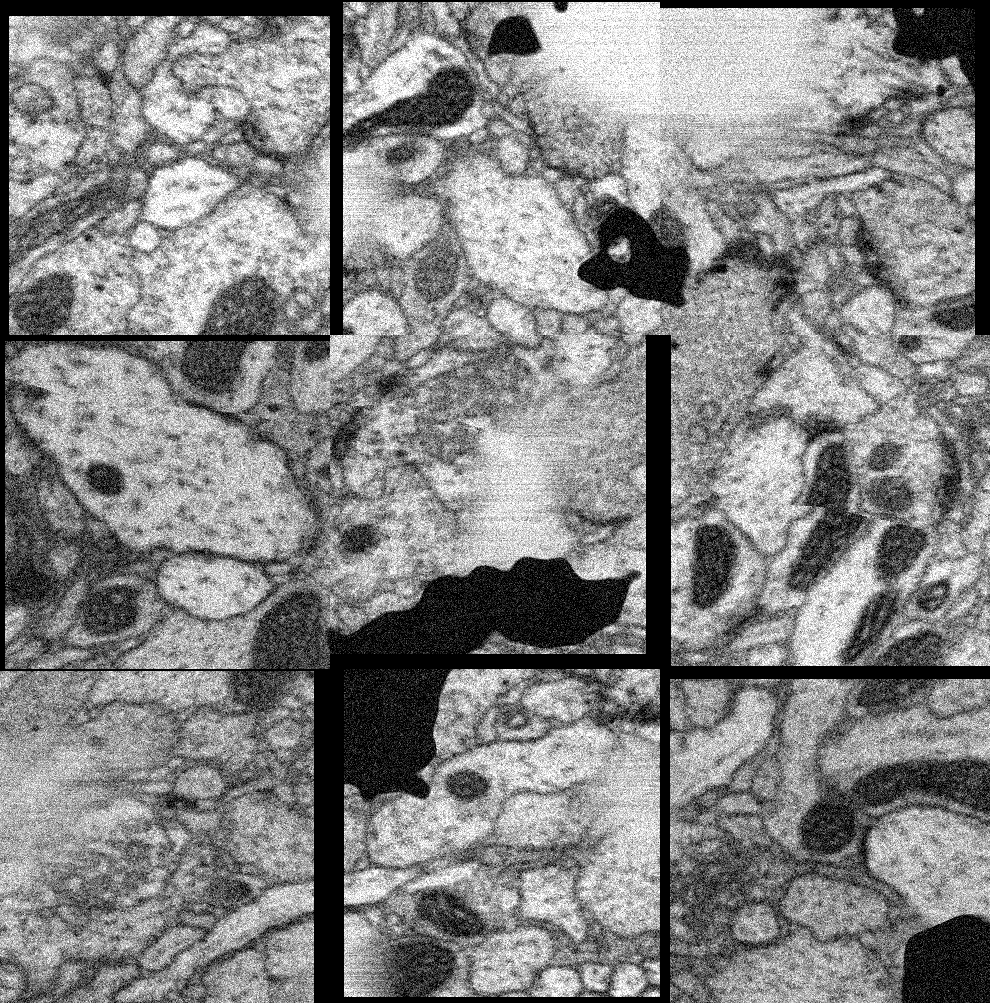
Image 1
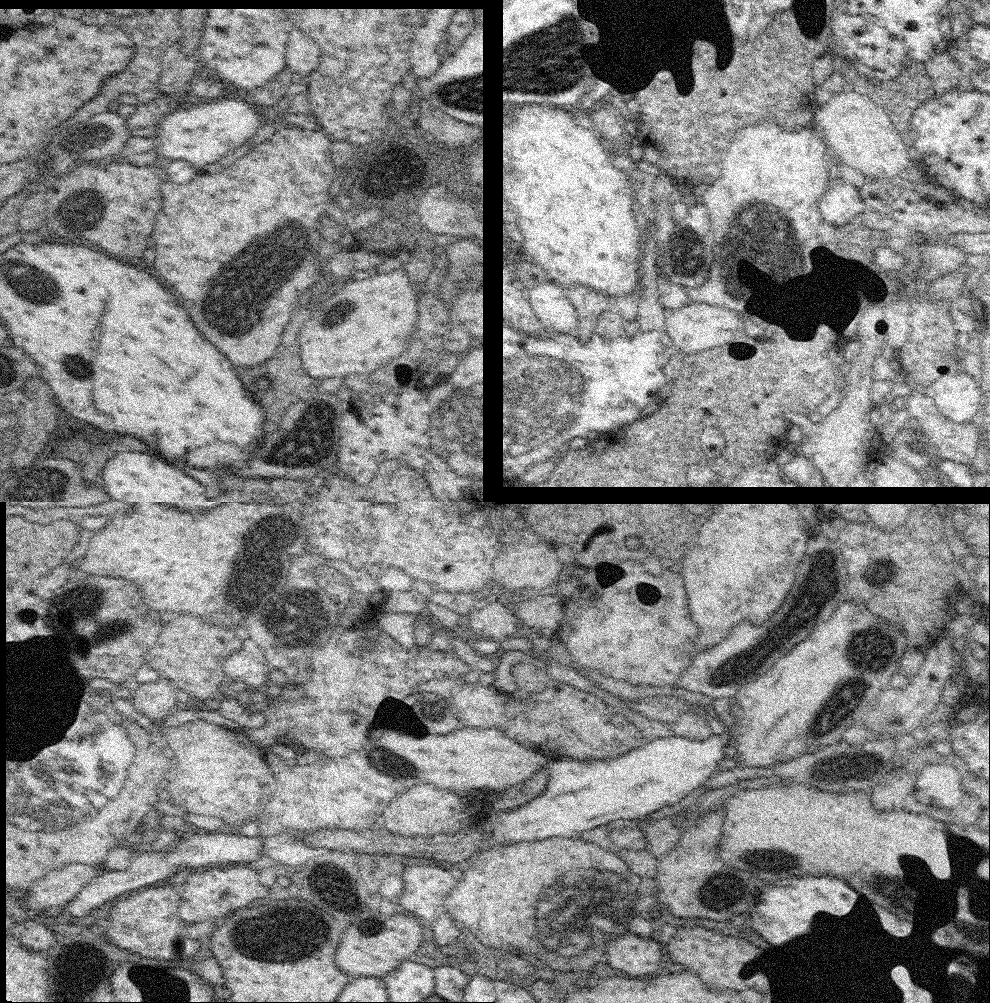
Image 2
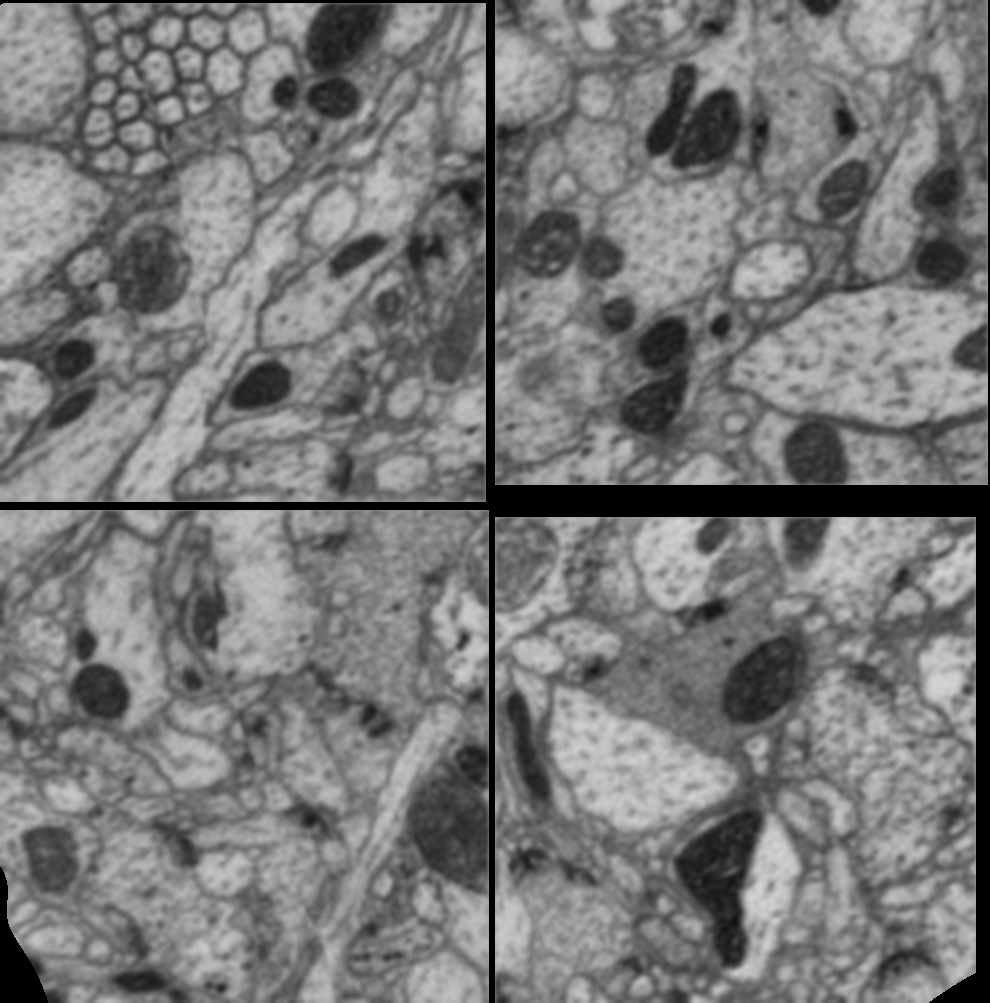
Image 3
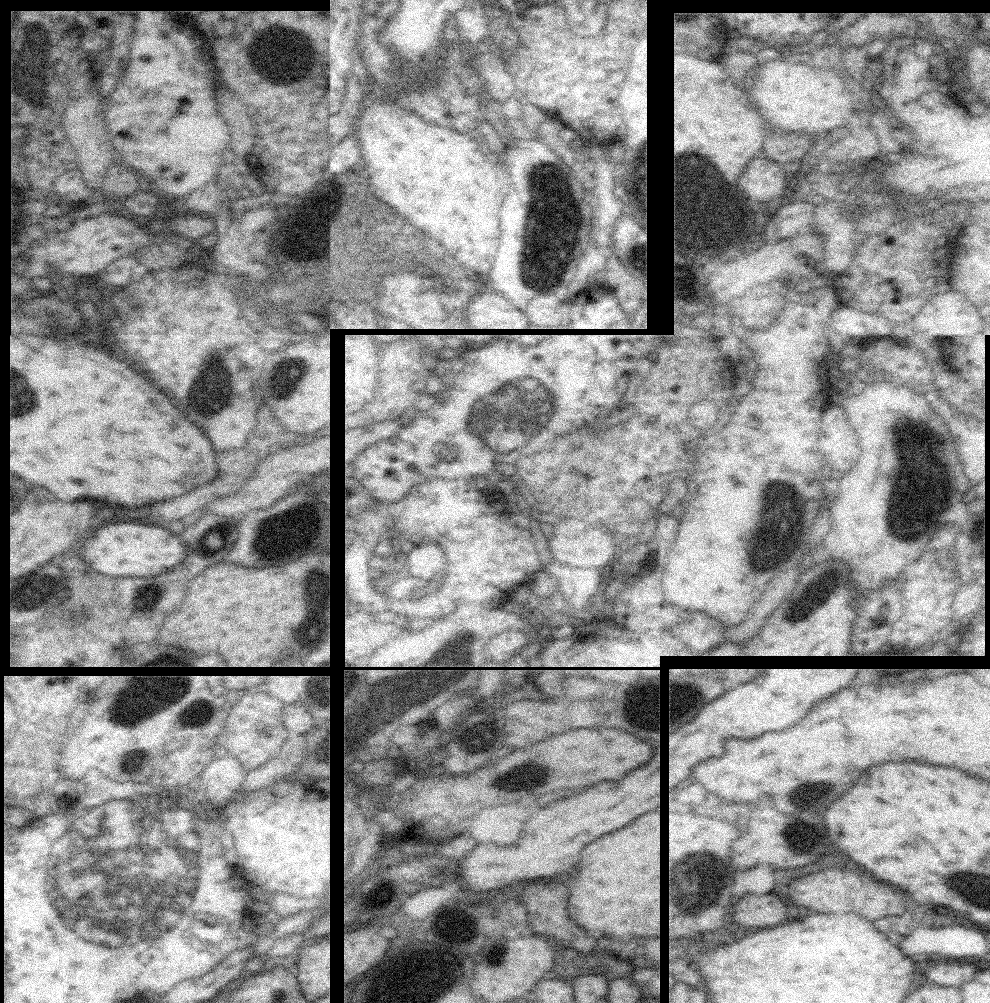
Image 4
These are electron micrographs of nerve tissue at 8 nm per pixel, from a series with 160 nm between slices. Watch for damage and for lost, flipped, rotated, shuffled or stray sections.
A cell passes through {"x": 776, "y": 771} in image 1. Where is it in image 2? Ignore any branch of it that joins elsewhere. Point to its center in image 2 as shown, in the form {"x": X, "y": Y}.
{"x": 662, "y": 836}

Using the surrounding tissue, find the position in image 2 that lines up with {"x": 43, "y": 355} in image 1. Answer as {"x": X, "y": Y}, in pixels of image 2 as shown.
{"x": 70, "y": 262}

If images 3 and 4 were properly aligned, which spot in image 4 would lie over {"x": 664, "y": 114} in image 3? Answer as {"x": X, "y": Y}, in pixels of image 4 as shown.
{"x": 166, "y": 735}

